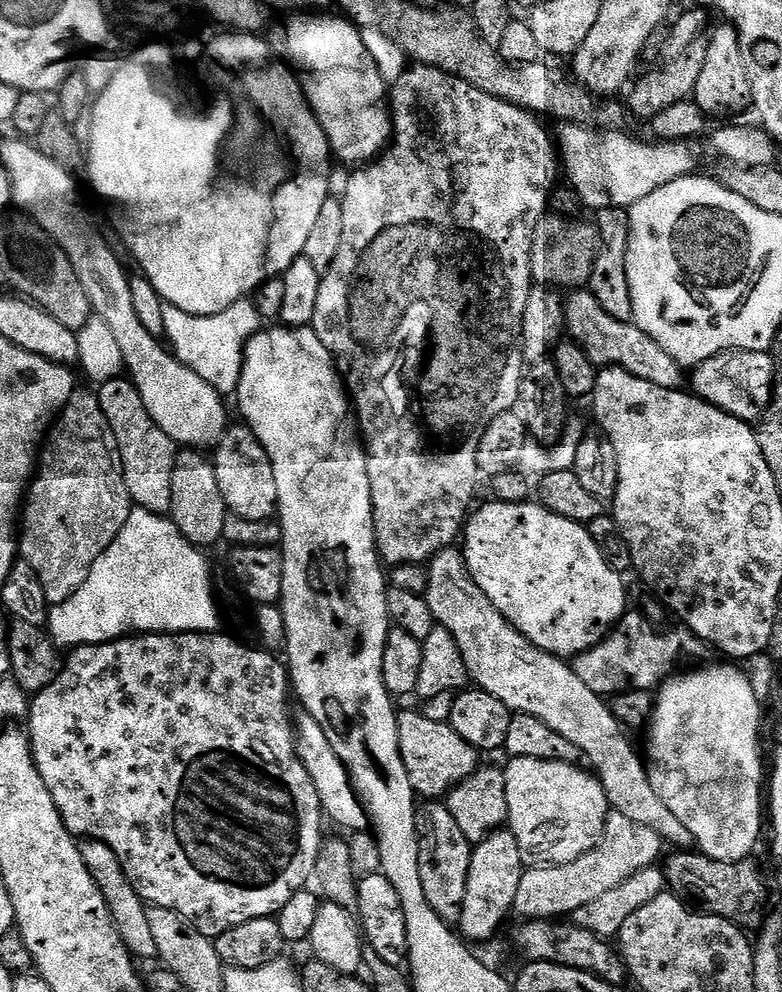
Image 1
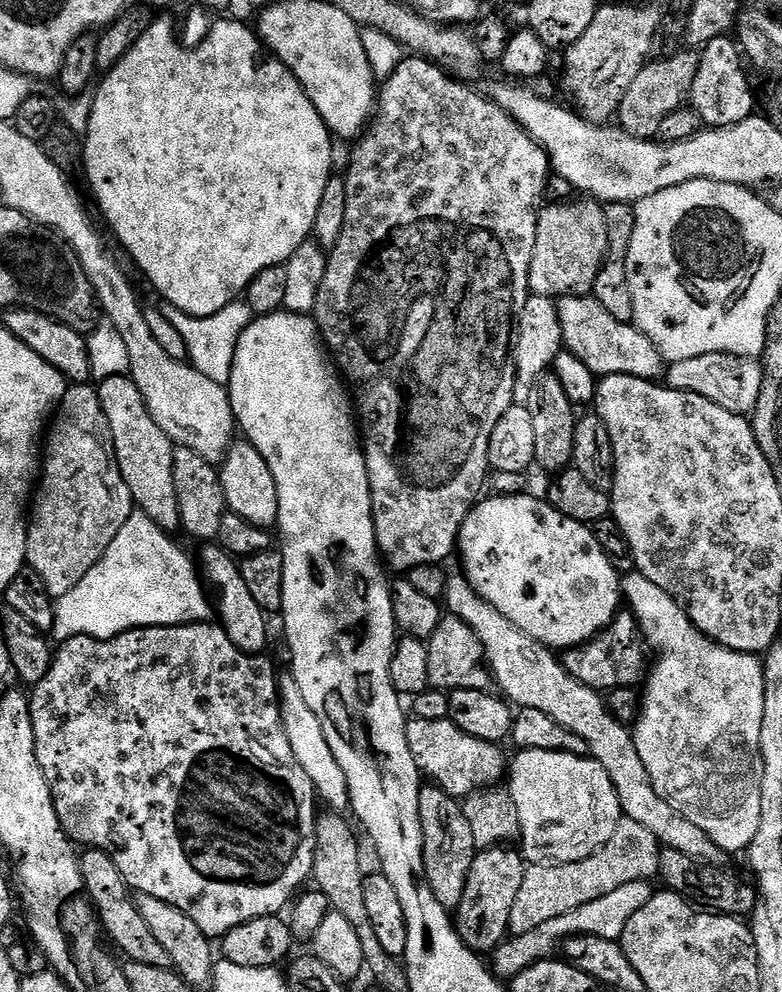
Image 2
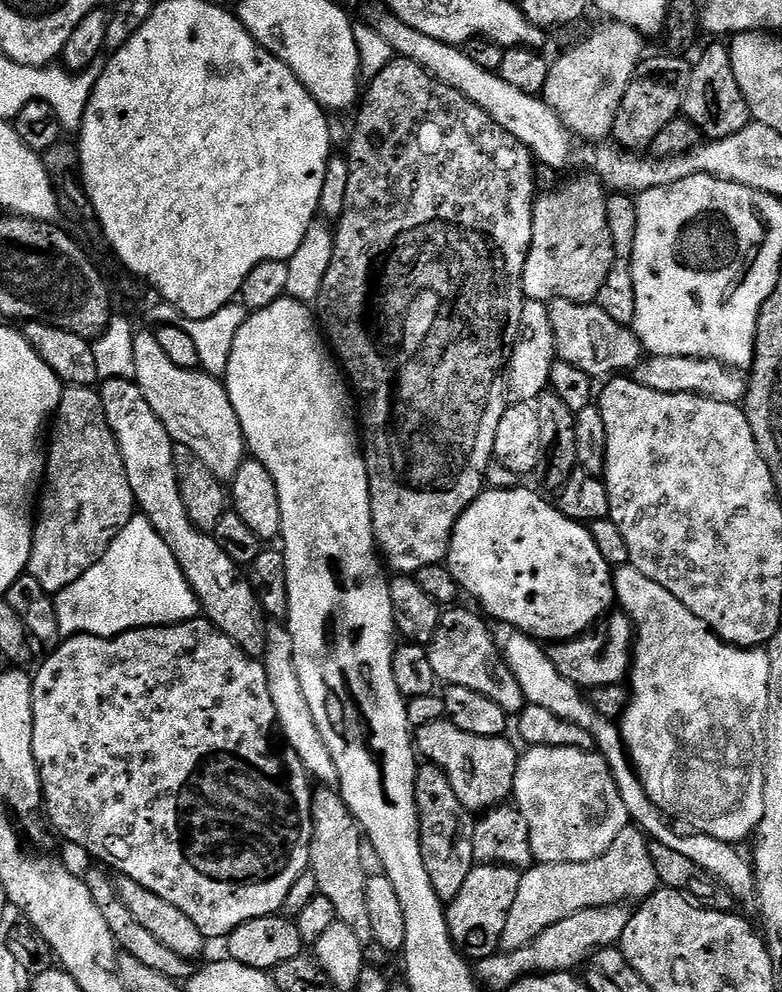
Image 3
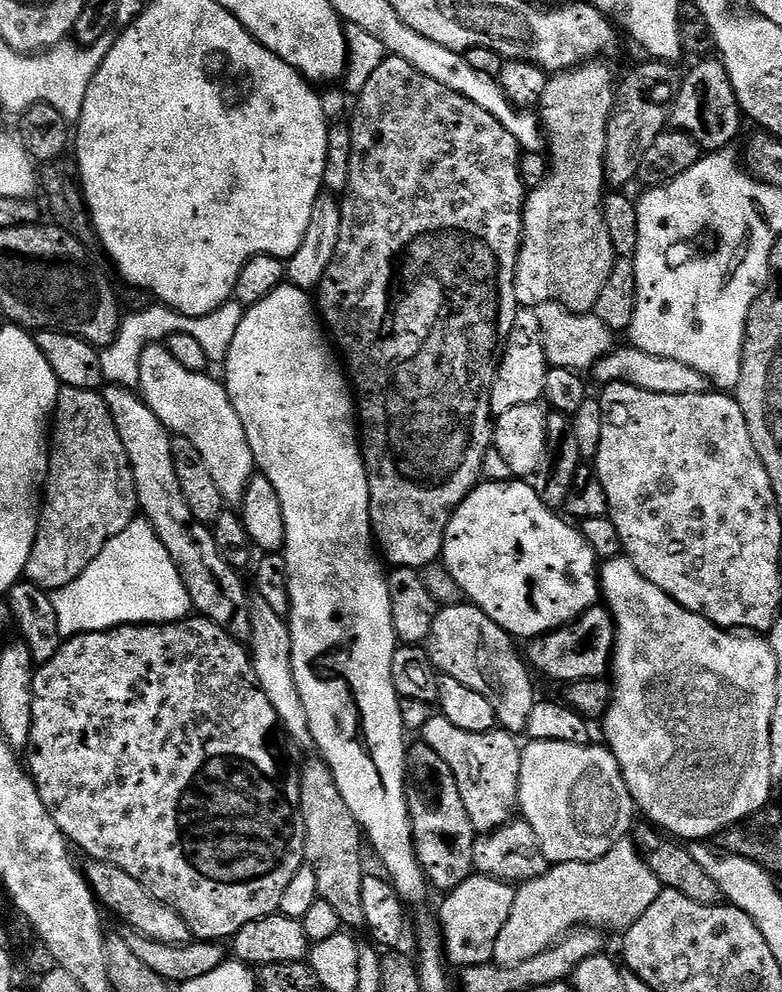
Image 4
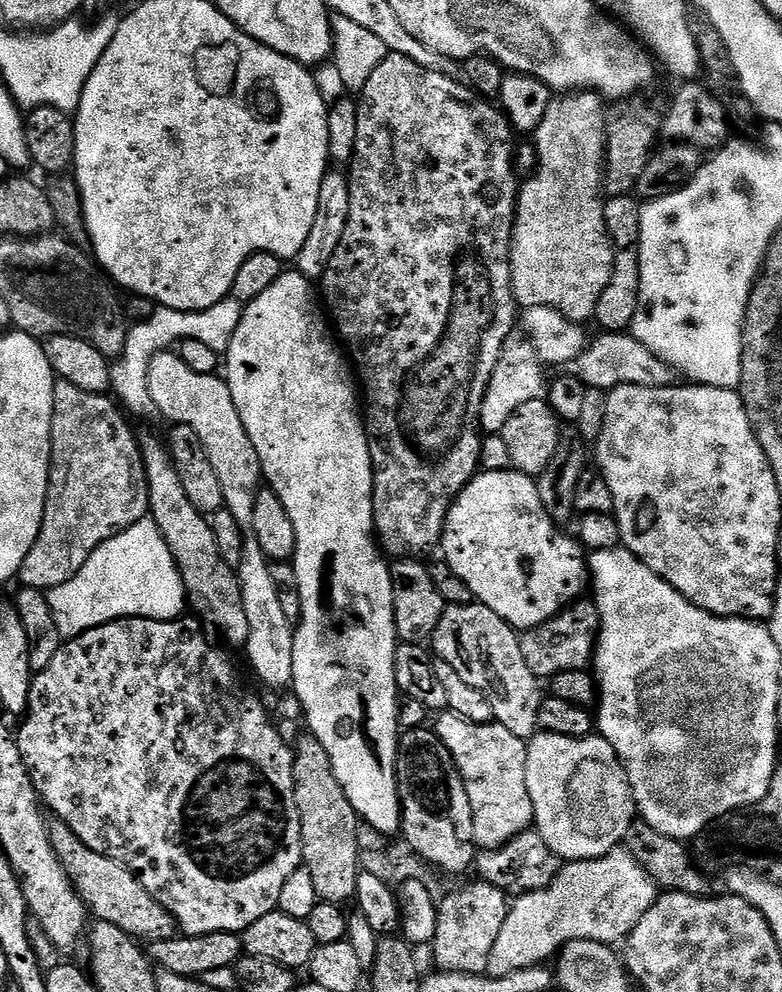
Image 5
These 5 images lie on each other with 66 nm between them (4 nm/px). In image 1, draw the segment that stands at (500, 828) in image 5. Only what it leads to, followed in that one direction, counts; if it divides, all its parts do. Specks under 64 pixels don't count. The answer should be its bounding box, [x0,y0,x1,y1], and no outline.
[396,710,481,797]

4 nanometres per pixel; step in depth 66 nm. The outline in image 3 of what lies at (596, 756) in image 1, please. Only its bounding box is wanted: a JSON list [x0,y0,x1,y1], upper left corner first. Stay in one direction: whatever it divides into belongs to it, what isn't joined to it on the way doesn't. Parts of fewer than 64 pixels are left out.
[494,623,756,901]

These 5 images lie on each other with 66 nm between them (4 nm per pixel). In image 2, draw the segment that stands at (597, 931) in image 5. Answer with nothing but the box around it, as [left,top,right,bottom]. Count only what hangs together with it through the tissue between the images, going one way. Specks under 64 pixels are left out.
[509,818,661,936]

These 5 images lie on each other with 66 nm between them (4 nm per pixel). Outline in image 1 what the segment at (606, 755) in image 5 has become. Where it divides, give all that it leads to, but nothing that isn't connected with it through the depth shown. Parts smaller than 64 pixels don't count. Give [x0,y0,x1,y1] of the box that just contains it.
[503,756,610,869]

